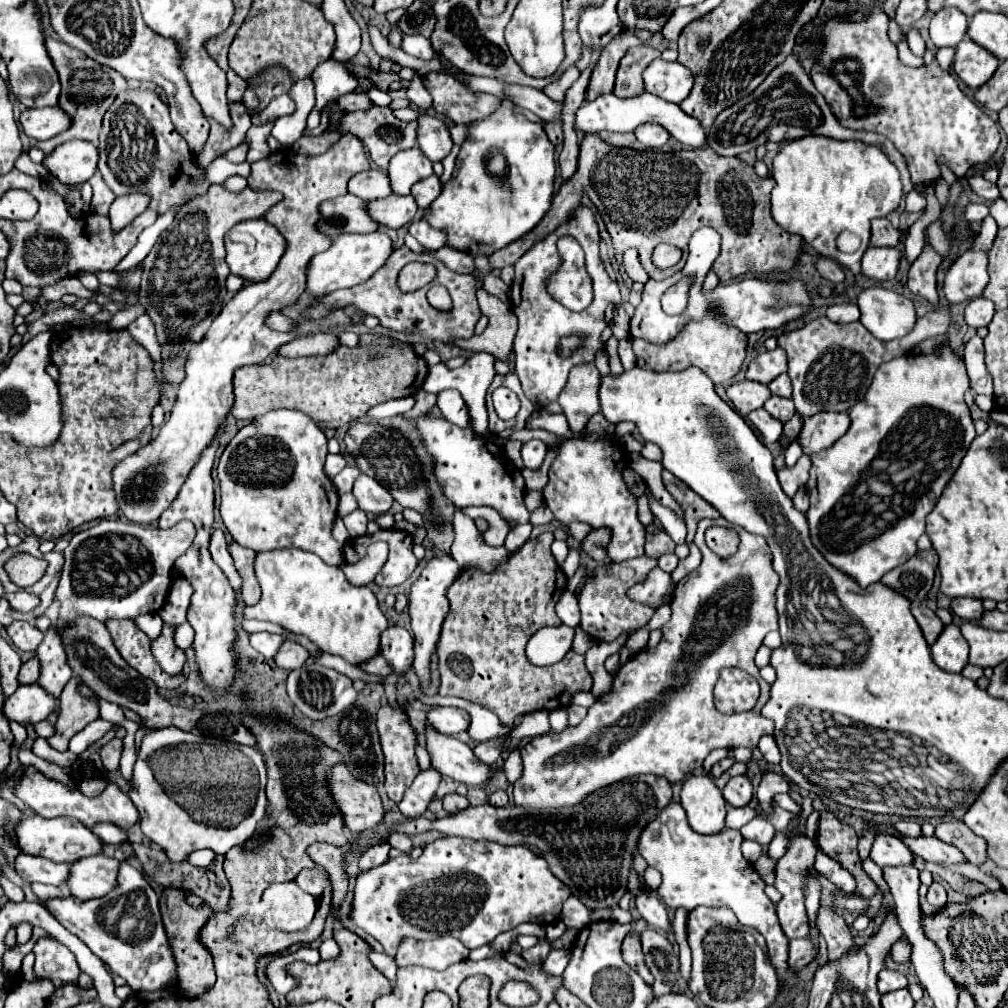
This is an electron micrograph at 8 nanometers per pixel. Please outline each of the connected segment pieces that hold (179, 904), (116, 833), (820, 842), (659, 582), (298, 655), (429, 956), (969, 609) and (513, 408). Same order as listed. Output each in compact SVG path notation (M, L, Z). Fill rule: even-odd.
M164 887L162 895L160 895L160 911L162 911L162 919L164 919L164 929L168 933L170 945L174 949L176 955L176 963L178 963L178 977L180 977L180 991L182 993L190 993L190 995L200 995L204 991L208 991L214 981L214 961L210 955L210 949L200 941L200 931L206 925L206 919L212 915L210 909L192 909L186 901L184 901L184 893L182 889L176 887Z
M96 823L90 831L98 833L98 837L104 843L108 843L108 845L114 845L114 843L118 843L118 839L126 837L126 831L120 829L120 827L116 827L116 825L112 825L112 823Z
M832 811L820 813L816 845L822 853L826 853L834 861L838 861L856 879L858 893L874 893L876 891L876 883L862 869L862 861L858 857L856 831L848 823L842 823Z
M654 567L648 575L646 581L634 585L628 595L630 599L634 601L640 601L640 603L650 603L654 607L660 607L664 603L664 595L670 593L672 589L672 577L666 575L666 571L662 571L660 567Z
M284 641L282 647L278 649L278 655L274 655L274 663L282 669L298 669L304 665L304 661L310 657L310 653L300 645L300 643L294 643L294 641Z
M438 937L432 941L402 939L396 953L396 963L398 967L422 965L444 971L446 967L460 963L466 957L468 957L468 949L454 937Z
M966 597L954 599L954 601L950 603L950 609L952 609L958 617L962 617L962 619L966 619L966 621L978 619L978 617L982 615L982 611L984 611L980 599L966 599Z
M497 388L492 393L492 399L493 407L500 419L512 419L520 409L520 401L518 401L516 393L512 393L508 388Z

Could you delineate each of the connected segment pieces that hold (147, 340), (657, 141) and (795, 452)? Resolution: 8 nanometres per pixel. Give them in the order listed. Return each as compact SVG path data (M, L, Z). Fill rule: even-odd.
M148 315L138 317L138 319L136 319L134 323L130 323L126 329L130 331L130 335L132 335L140 345L144 345L144 347L148 349L152 361L162 363L160 343L156 341L156 339L158 339L158 337L156 337L156 329L154 329L154 323L148 319Z
M644 123L636 129L636 139L646 147L662 147L668 137L668 131L656 123Z
M794 439L794 443L786 449L786 467L792 469L800 457L802 457L802 447L800 447L800 445L796 443L796 439Z

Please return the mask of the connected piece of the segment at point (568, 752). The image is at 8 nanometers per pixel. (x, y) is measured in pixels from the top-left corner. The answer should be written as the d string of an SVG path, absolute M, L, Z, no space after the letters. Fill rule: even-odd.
M702 519L694 539L702 551L702 563L696 571L686 575L672 593L672 617L662 627L662 639L654 649L638 651L614 677L614 687L608 695L598 697L588 709L588 715L578 727L566 727L562 733L546 733L530 739L522 747L522 777L514 787L516 807L534 809L562 809L574 807L592 791L618 783L626 777L654 773L666 777L670 783L680 783L694 769L702 767L710 751L718 745L736 745L754 749L762 735L774 733L774 723L764 719L760 709L768 701L770 685L758 675L760 699L754 709L738 715L724 715L714 707L712 689L722 667L738 667L736 663L750 663L750 671L758 671L754 655L770 631L778 631L778 611L774 591L778 589L778 573L772 567L770 547L762 535L748 533L746 529L726 523L726 519ZM712 525L730 527L740 535L738 551L732 557L718 557L704 543L704 531Z

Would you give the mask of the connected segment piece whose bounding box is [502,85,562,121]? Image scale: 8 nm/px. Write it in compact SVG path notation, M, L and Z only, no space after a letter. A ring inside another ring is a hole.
M506 85L502 91L504 99L510 101L512 105L518 105L522 109L532 111L534 115L538 115L544 121L560 121L560 109L562 103L552 101L550 97L546 97L540 89L534 87L524 87L524 85Z

